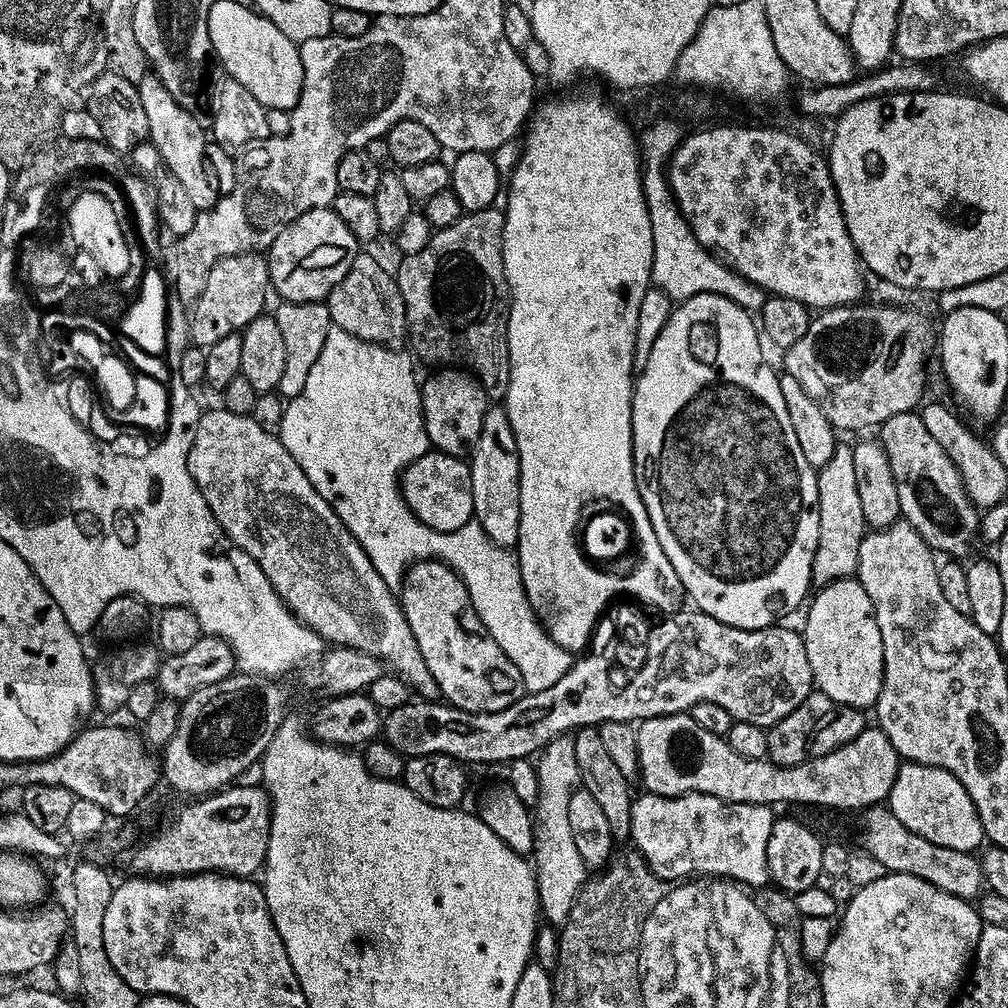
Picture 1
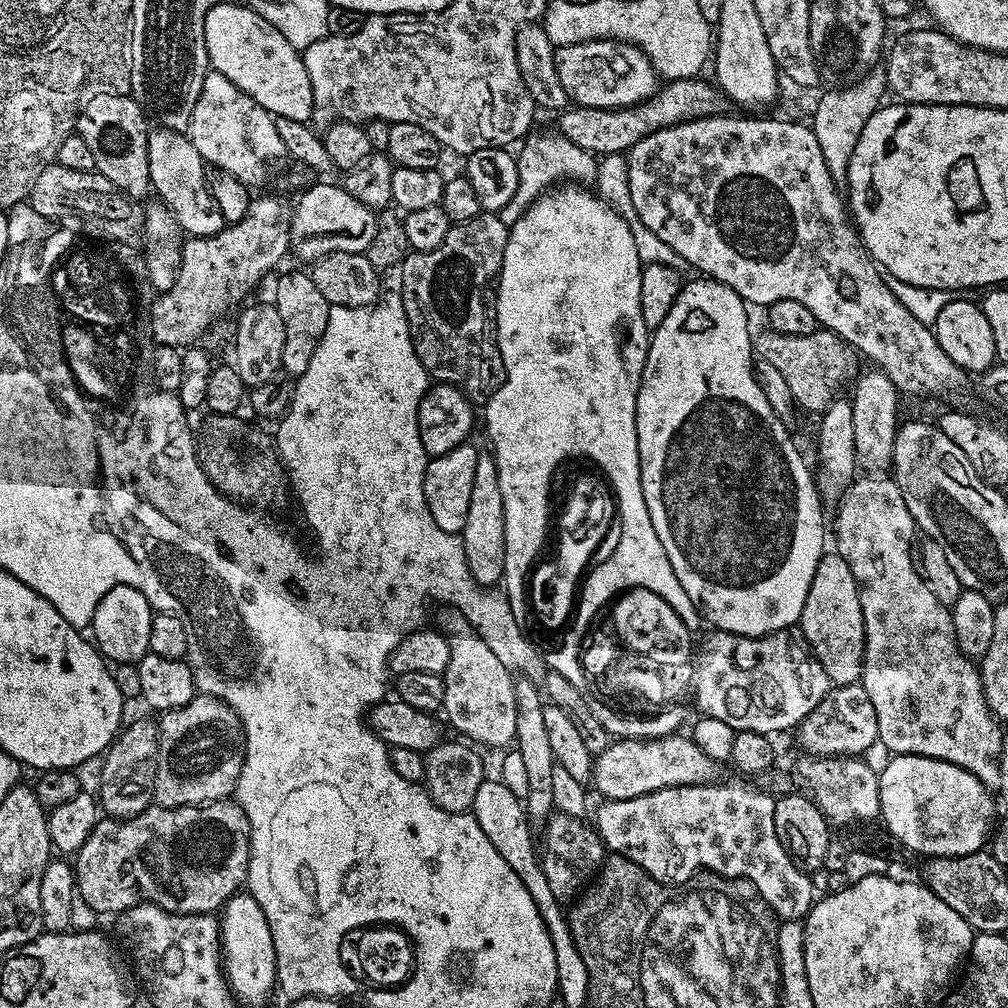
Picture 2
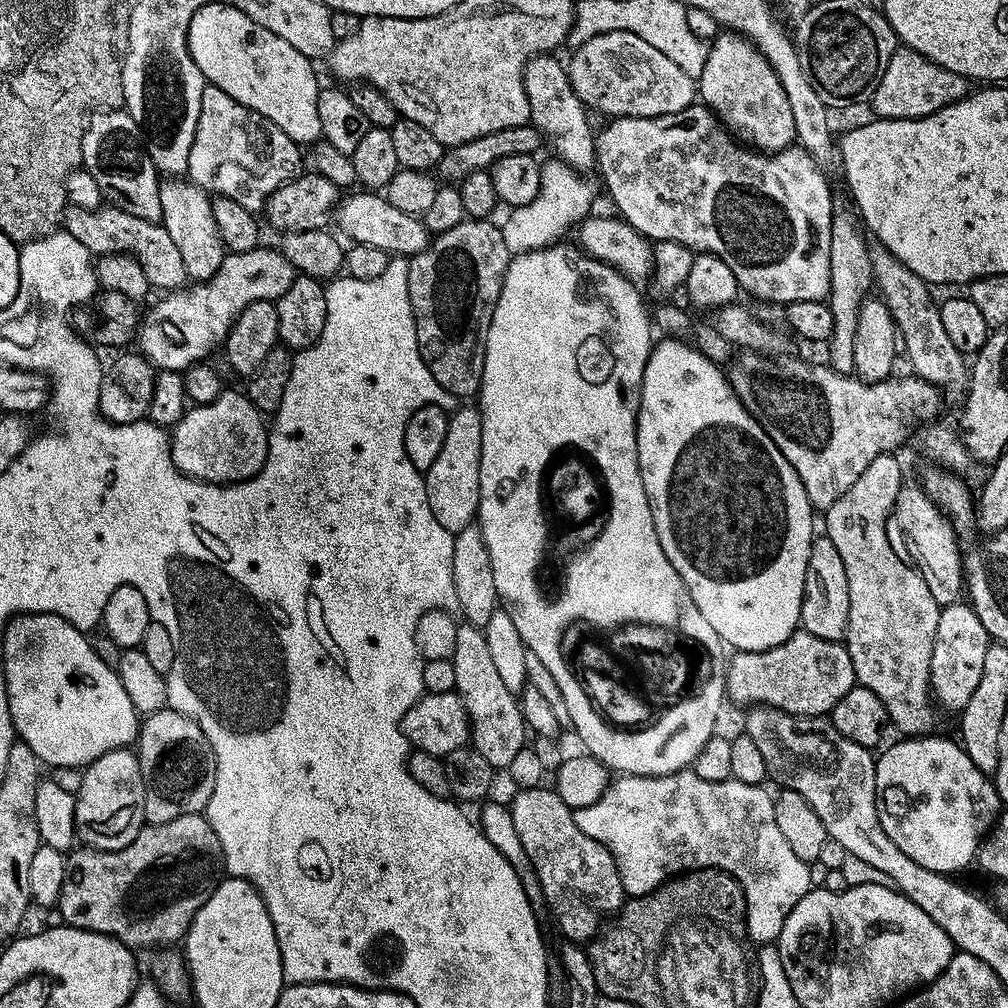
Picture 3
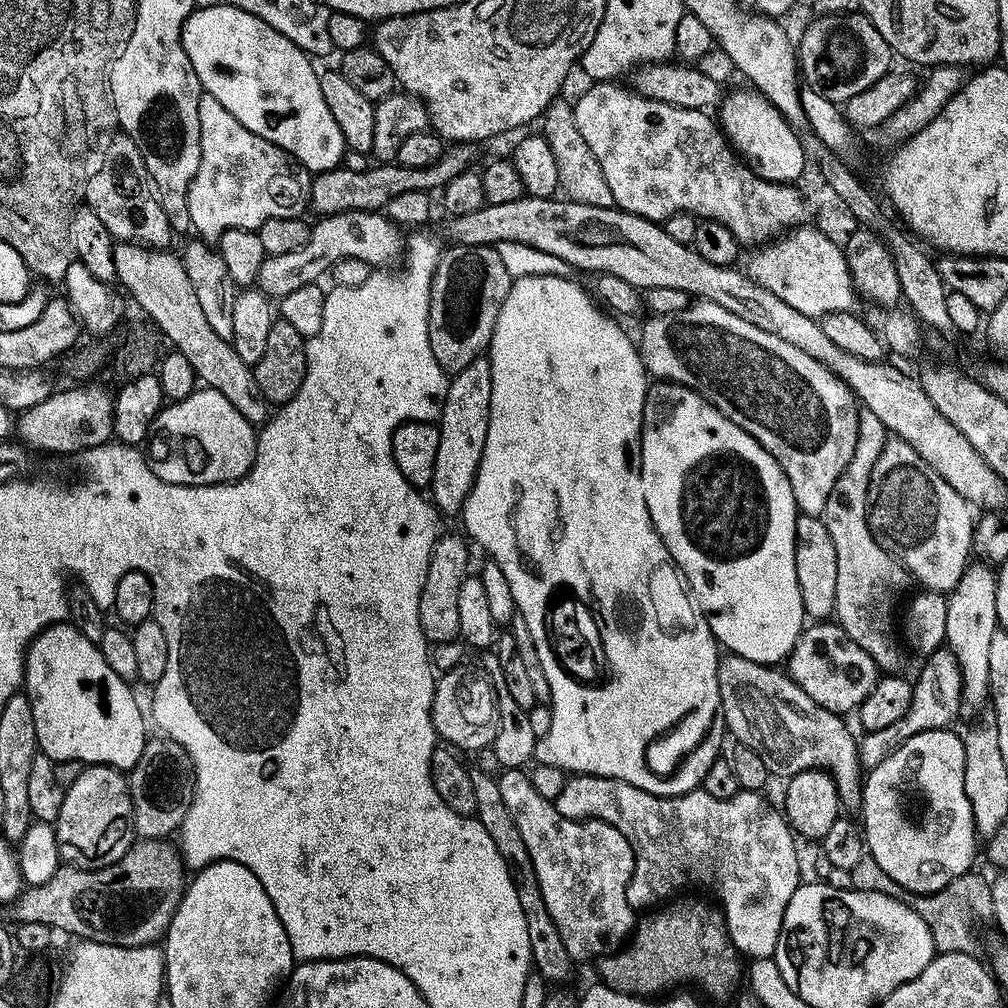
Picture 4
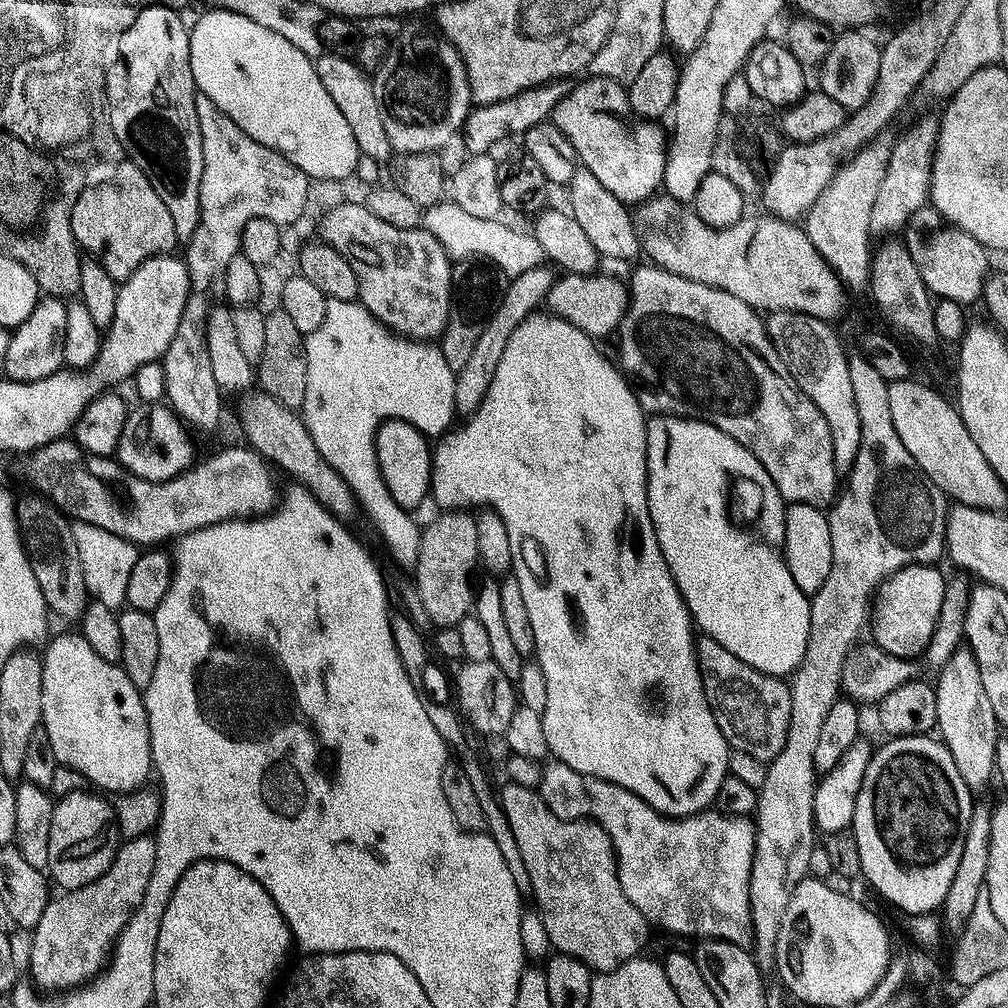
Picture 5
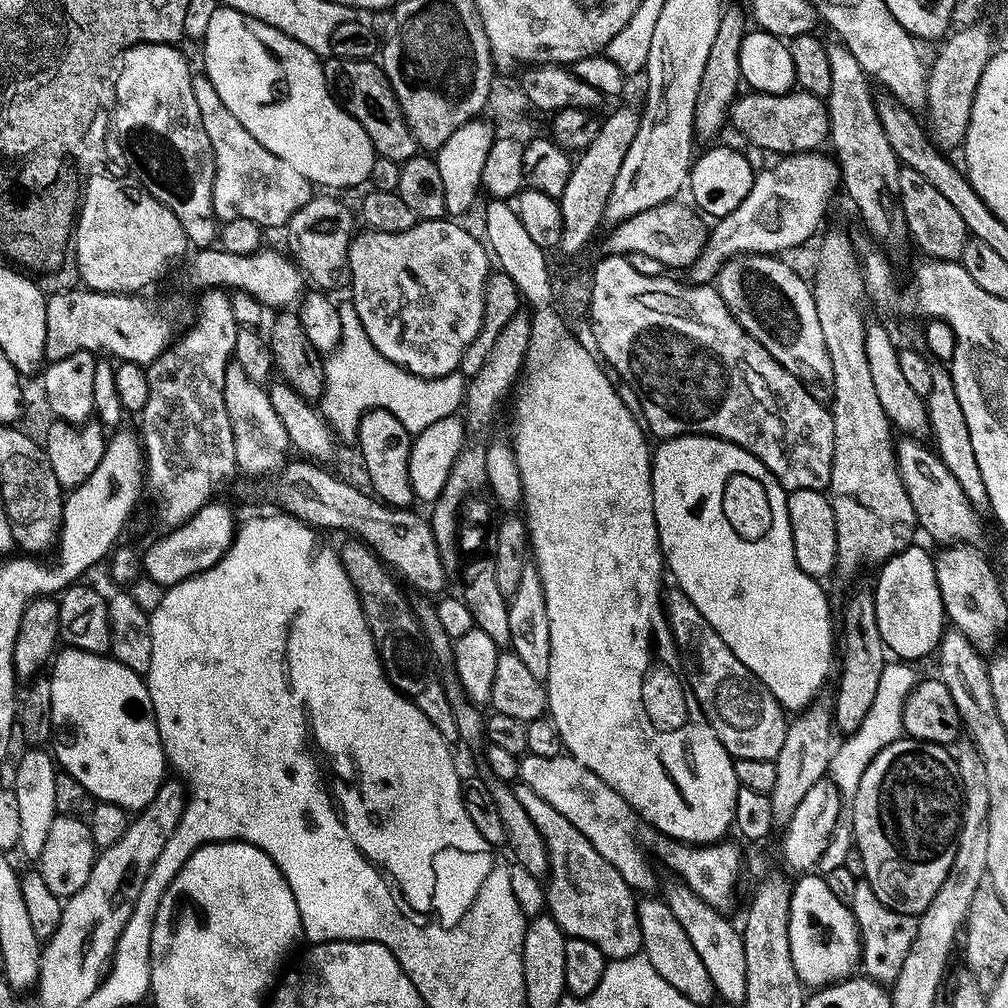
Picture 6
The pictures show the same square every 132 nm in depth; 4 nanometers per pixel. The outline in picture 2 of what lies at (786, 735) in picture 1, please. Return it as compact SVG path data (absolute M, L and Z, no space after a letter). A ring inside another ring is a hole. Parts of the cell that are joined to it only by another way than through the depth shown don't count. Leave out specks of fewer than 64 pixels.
M863 683L838 684L829 687L822 702L818 702L818 706L814 706L814 710L810 710L806 718L802 718L802 722L794 729L794 735L809 756L860 756L872 743L875 745L880 739L878 714L874 714L874 705L870 702L870 694L866 694Z

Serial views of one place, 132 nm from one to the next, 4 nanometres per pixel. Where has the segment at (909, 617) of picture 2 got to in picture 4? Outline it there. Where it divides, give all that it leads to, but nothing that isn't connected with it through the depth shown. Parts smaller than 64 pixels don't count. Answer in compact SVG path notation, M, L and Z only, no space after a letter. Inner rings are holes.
M866 408L859 411L859 426L858 426L858 442L855 443L854 454L850 454L850 462L846 462L846 470L842 470L842 474L838 478L838 482L834 482L834 490L830 490L830 494L826 498L826 506L822 513L822 519L826 530L830 530L830 538L834 542L834 555L838 557L838 578L836 579L836 593L834 594L834 602L836 603L836 610L834 613L835 623L839 624L842 630L846 630L846 634L854 642L858 642L858 646L862 646L862 650L866 650L866 654L870 654L870 658L874 658L877 669L884 674L896 674L900 669L900 644L902 648L902 640L898 635L898 608L896 612L896 599L907 590L910 585L910 577L903 564L888 551L884 545L879 544L872 534L872 528L868 525L868 510L870 507L870 493L868 486L870 484L870 474L874 474L874 466L878 463L878 454L882 452L882 446L885 445L888 439L888 431L882 422Z

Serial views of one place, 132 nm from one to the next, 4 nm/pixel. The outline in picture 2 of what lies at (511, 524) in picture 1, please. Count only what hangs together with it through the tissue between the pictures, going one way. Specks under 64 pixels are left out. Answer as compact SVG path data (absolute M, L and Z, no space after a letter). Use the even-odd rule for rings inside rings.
M481 454L474 470L474 486L470 490L470 510L466 510L466 526L459 533L464 543L466 566L481 588L488 590L504 579L504 507L502 490L498 490L496 459L490 454Z

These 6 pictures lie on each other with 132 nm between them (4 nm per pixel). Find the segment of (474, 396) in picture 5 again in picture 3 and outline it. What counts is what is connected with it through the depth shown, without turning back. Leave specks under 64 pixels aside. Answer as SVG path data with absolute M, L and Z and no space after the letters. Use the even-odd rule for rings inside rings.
M479 407L460 408L448 418L446 442L442 442L442 450L434 466L423 473L422 479L426 486L426 498L430 498L430 510L434 510L434 518L450 533L466 530L477 519L480 511L480 459L482 458L482 418Z

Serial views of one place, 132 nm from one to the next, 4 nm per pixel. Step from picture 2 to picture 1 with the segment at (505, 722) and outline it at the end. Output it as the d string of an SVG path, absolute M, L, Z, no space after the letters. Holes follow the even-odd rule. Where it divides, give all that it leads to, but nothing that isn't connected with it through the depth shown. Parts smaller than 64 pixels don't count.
M420 560L404 573L402 591L404 596L401 595L399 601L401 608L404 609L406 622L418 642L422 658L426 658L426 670L430 670L439 695L449 705L464 712L498 712L506 710L521 697L522 685L514 675L513 666L506 658L506 654L483 631L475 627L468 628L467 622L464 621L464 615L469 615L470 612L468 587L464 585L464 579L454 568L440 560Z

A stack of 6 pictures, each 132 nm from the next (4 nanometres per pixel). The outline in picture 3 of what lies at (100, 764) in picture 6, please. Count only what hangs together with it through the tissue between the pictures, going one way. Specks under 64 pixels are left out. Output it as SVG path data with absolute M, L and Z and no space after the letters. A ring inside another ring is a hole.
M29 612L14 616L7 621L5 628L8 629L4 632L4 672L2 672L2 679L6 682L6 702L10 706L12 726L19 743L30 746L30 750L34 750L34 754L39 758L41 765L51 766L52 768L70 766L71 768L83 769L85 766L94 763L98 758L102 758L102 754L113 752L116 748L129 747L137 739L140 720L136 707L130 702L130 694L126 694L126 690L122 686L120 673L117 669L106 666L102 659L98 658L98 654L95 653L93 648L93 641L91 639L88 641L89 637L85 633L80 632L61 616L51 616L49 612Z

